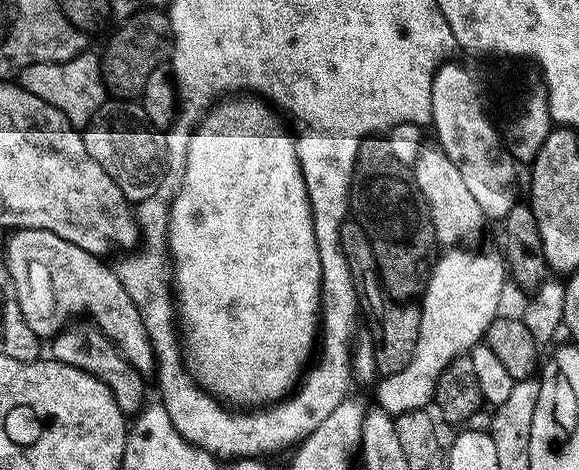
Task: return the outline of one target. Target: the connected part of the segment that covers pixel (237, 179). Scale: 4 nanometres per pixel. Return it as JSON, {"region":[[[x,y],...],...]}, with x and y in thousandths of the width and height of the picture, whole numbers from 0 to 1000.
{"region":[[[396,204],[377,215],[340,262],[316,313],[320,364],[313,370],[313,398],[306,415],[297,415],[288,440],[288,540],[299,572],[295,609],[302,619],[302,660],[316,704],[316,768],[326,794],[359,836],[396,860],[465,860],[497,840],[515,819],[530,772],[542,760],[544,730],[551,719],[554,555],[541,494],[541,440],[534,436],[534,413],[527,404],[516,323],[506,315],[504,298],[492,287],[491,272],[478,262],[470,238],[456,215],[437,204]]]}

